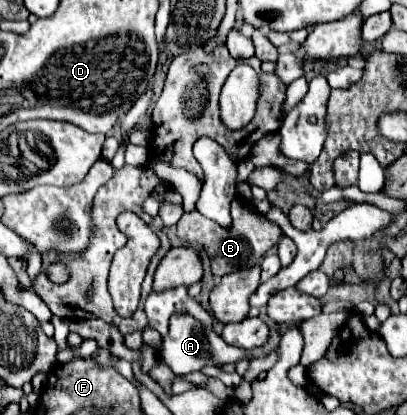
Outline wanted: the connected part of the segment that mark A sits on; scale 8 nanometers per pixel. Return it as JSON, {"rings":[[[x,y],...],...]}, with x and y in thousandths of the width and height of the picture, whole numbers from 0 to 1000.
{"rings":[[[428,757],[418,766],[418,800],[413,800],[413,810],[398,814],[398,843],[393,843],[393,863],[437,906],[491,892],[506,877],[526,877],[526,882],[531,877],[560,877],[560,872],[585,872],[604,858],[609,858],[604,843],[560,834],[555,824],[545,824],[545,814],[526,795],[501,795],[501,786],[486,771],[467,766],[462,757]]]}

